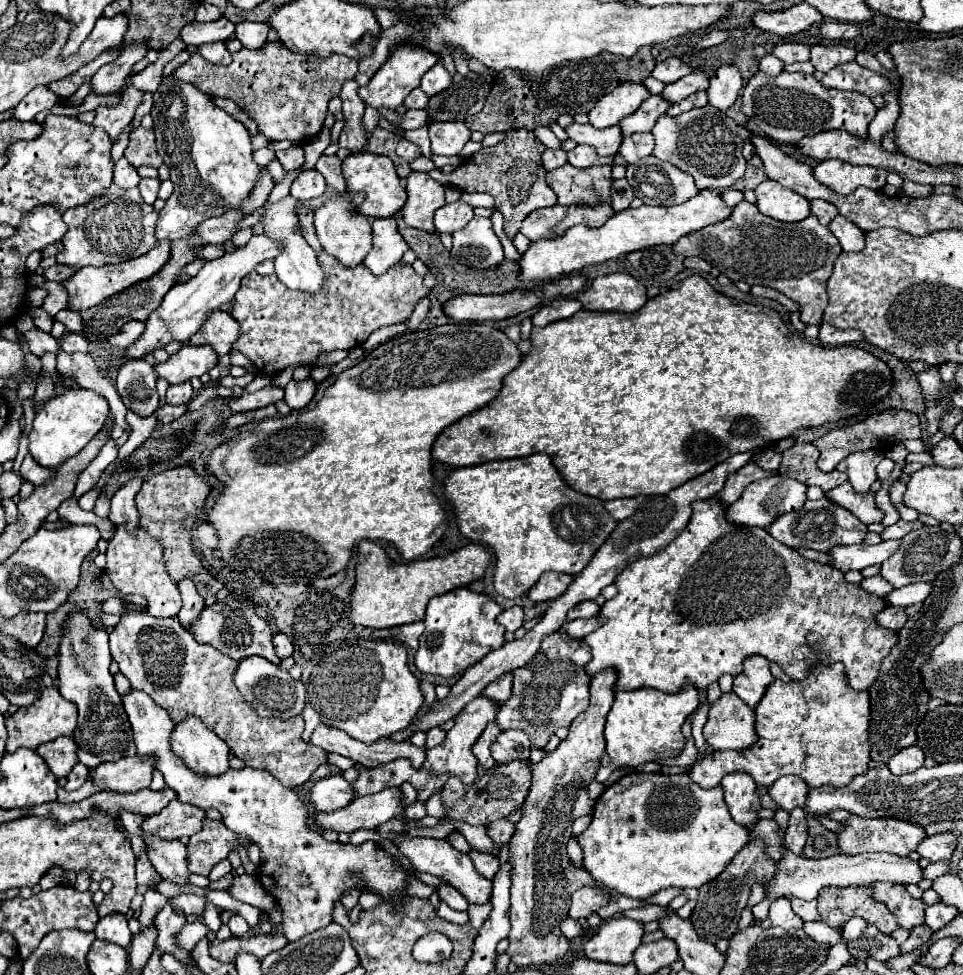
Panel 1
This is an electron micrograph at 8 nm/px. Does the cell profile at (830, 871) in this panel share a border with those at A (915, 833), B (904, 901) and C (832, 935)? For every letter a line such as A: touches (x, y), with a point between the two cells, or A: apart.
A: touches (874, 851)
B: touches (887, 881)
C: apart

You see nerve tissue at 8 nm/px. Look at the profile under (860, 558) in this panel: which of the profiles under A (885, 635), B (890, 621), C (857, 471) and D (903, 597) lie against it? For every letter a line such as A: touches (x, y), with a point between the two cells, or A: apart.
A: touches (837, 568)
B: apart
C: apart
D: apart

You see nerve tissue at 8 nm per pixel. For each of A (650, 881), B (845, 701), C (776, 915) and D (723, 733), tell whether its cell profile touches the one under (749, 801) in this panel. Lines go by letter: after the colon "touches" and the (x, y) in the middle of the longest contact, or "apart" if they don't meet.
A: touches (728, 808)
B: touches (740, 771)
C: apart
D: apart

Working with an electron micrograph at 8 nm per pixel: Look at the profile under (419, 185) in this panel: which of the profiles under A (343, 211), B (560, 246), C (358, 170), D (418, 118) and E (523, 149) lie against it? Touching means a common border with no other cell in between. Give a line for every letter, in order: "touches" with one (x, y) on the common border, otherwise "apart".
A: apart
B: apart
C: touches (406, 196)
D: apart
E: touches (436, 179)

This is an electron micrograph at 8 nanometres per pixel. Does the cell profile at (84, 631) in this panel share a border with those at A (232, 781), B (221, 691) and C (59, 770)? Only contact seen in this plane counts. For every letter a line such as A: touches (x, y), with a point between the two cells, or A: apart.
A: touches (130, 724)
B: touches (109, 646)
C: touches (74, 742)

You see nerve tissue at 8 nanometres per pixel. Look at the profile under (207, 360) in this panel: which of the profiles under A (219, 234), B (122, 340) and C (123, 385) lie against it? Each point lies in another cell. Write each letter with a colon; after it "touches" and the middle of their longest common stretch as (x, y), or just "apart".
A: apart
B: apart
C: touches (155, 371)

